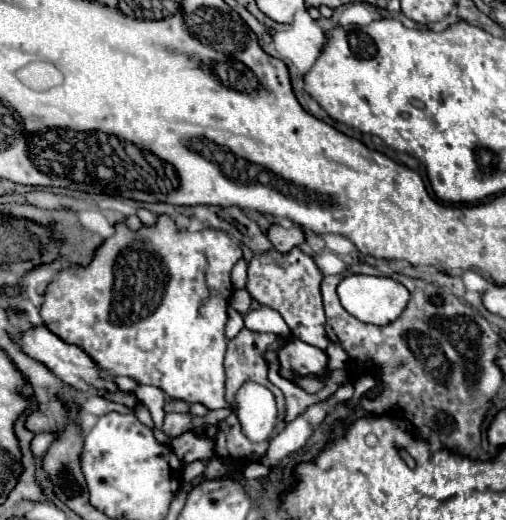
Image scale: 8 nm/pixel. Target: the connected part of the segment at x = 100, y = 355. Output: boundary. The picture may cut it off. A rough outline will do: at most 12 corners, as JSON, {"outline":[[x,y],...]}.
{"outline":[[118,224],[40,316],[212,410],[240,244]]}

